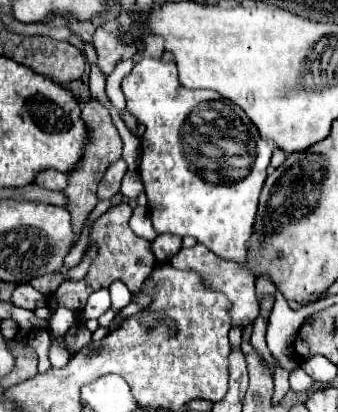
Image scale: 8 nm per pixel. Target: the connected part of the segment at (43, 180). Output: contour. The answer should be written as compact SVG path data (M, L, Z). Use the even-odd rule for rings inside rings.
M42 170L34 182L42 188L48 188L48 190L64 190L66 188L66 174L58 172L58 170Z

